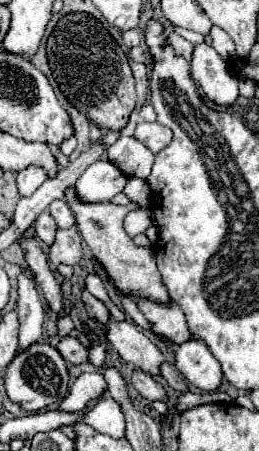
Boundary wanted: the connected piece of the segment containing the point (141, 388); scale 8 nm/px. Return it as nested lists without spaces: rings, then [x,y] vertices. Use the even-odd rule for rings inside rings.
[[[136,370],[132,374],[132,386],[150,402],[156,402],[156,400],[162,400],[162,402],[168,402],[168,392],[166,388],[154,380],[150,374],[142,372],[142,370]]]

